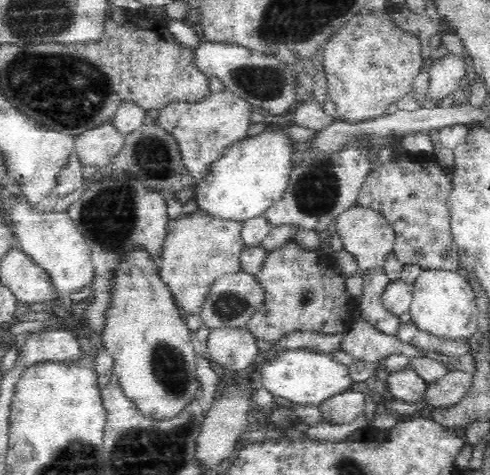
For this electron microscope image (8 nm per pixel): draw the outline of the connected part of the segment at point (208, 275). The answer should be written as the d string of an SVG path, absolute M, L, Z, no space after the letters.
M200 207L167 222L167 231L157 255L159 271L178 306L188 314L197 314L197 308L213 280L240 270L239 256L246 245L242 228L242 219L218 217Z

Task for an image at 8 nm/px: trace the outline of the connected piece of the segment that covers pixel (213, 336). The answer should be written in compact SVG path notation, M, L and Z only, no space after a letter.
M246 326L209 330L208 358L228 370L244 370L254 362L258 352L256 338Z

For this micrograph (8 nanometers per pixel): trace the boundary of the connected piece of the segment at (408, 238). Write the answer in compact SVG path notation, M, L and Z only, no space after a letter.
M393 157L392 162L375 166L360 185L357 204L382 211L395 232L393 252L403 264L418 264L423 269L459 270L459 248L452 234L451 212L447 200L451 179L436 160L413 162L408 157Z

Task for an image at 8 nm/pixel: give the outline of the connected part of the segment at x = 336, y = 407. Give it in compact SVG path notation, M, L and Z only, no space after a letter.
M352 390L330 396L318 404L321 423L350 424L360 412L364 412L365 394Z

